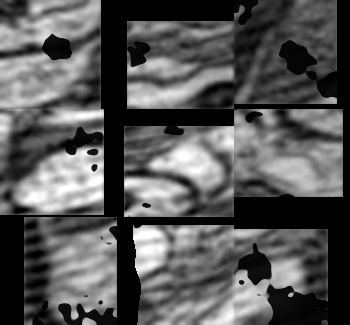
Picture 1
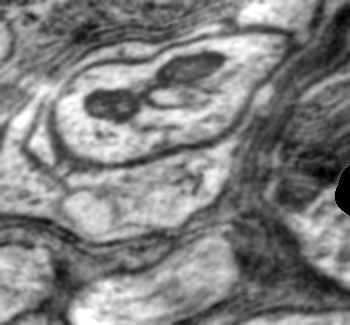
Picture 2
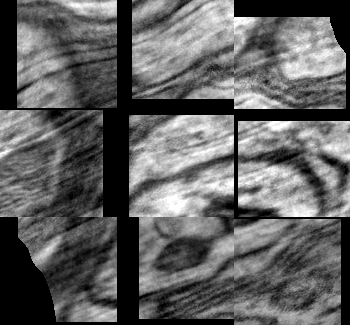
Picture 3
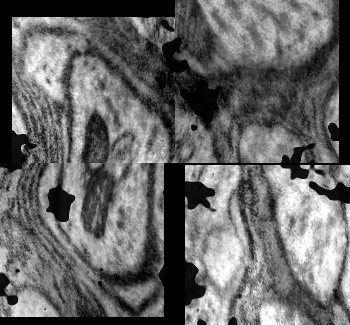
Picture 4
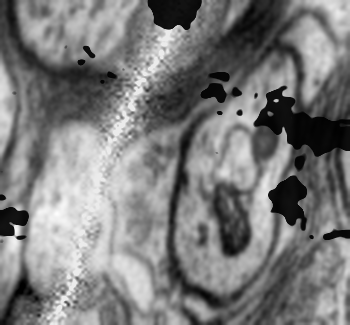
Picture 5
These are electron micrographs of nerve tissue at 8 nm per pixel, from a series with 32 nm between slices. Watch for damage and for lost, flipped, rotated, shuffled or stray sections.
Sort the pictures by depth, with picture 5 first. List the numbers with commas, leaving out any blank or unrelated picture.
5, 1, 3, 4, 2

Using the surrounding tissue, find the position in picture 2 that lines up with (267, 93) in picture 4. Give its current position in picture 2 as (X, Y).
(270, 253)

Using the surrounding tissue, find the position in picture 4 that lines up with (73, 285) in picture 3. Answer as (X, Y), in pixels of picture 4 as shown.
(93, 41)

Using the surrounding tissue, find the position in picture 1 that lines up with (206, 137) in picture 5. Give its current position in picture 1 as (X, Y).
(74, 26)

